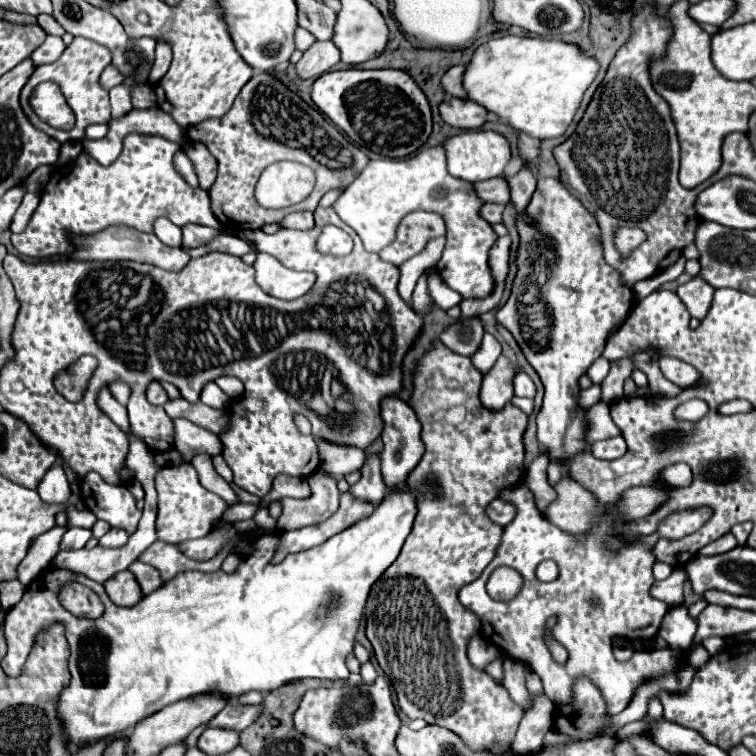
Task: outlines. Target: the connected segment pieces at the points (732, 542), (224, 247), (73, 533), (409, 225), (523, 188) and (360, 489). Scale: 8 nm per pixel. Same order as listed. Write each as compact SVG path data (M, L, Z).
M728 532L726 536L722 536L722 538L718 538L718 540L710 542L708 546L704 546L704 548L700 550L700 554L704 554L704 556L714 556L714 554L728 552L728 550L732 550L732 548L736 548L736 546L738 546L736 538L734 538L734 536Z
M220 234L220 236L216 236L210 244L202 244L202 246L198 246L198 248L186 250L186 252L188 252L192 258L198 258L198 256L204 256L206 252L214 252L214 250L226 252L226 254L232 254L232 256L242 258L244 254L252 252L252 246L250 246L250 242L246 242L246 240L238 238L238 236Z
M68 528L68 532L62 538L62 550L78 550L84 548L86 542L92 538L92 530L86 528Z
M420 210L410 212L398 224L396 238L392 240L392 244L382 248L380 258L394 266L400 266L404 260L422 252L432 238L444 234L446 234L446 224L442 222L442 216L436 216L434 212L420 212Z
M522 168L516 176L508 178L508 184L510 184L510 194L512 194L512 204L516 212L522 214L536 190L536 178L530 168Z
M372 456L366 460L362 468L362 480L350 486L348 494L352 494L358 500L366 500L370 504L380 504L382 498L386 496L386 486L380 476L380 458Z

